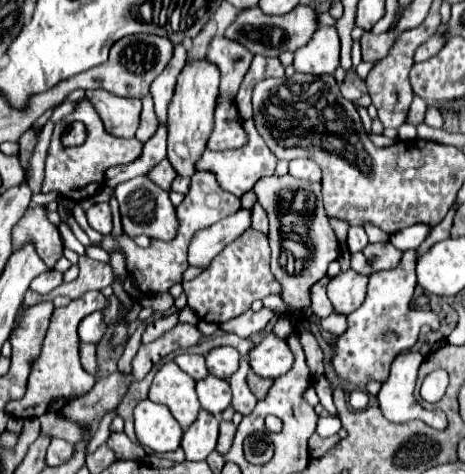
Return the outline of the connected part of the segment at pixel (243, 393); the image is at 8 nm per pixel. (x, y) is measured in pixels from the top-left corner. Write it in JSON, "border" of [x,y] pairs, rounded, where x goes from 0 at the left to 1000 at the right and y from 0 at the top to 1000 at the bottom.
{"border":[[[518,762],[514,783],[505,783],[501,795],[492,800],[497,825],[501,825],[501,859],[518,876],[540,876],[540,867],[548,863],[548,850],[553,850],[553,838],[540,829],[535,812],[531,812],[531,787],[535,783],[540,783],[535,766]]]}

